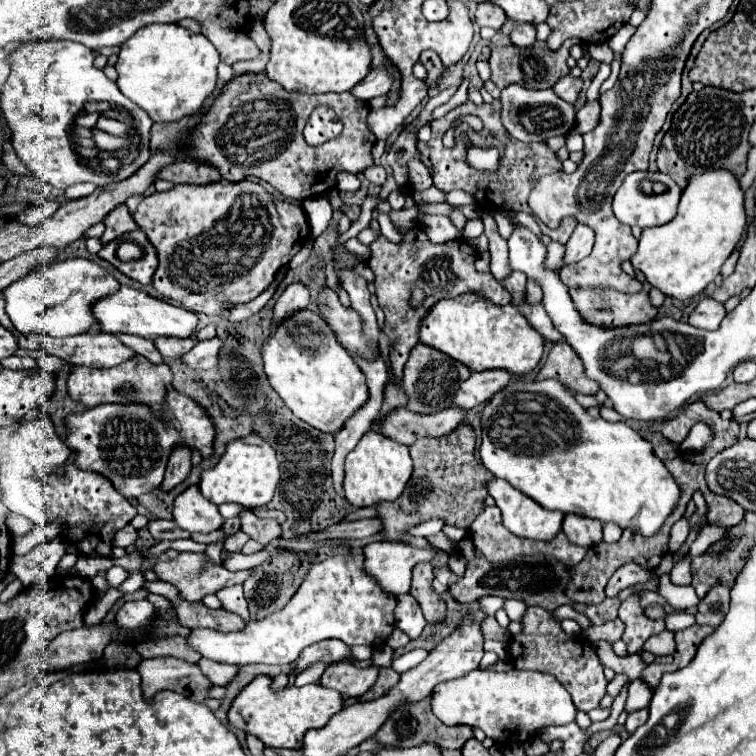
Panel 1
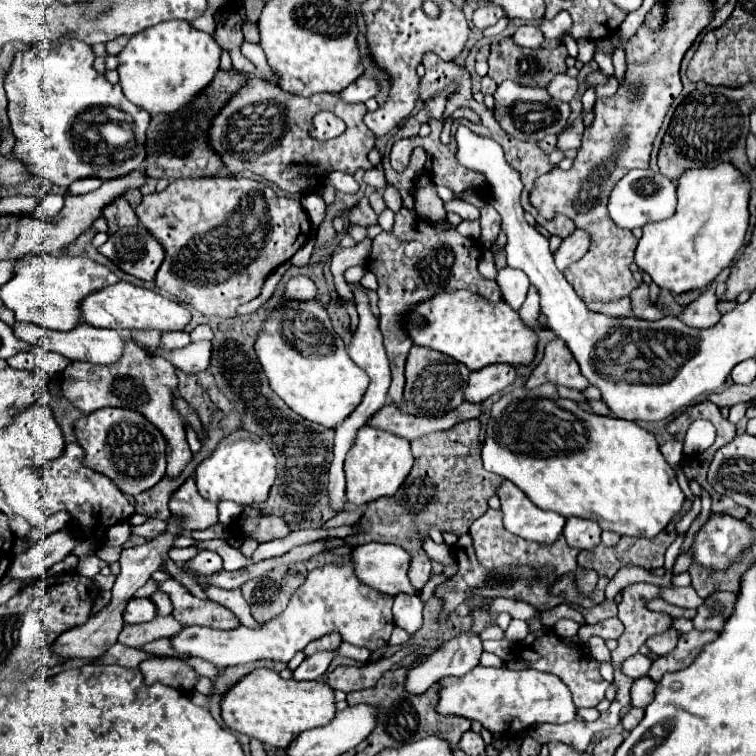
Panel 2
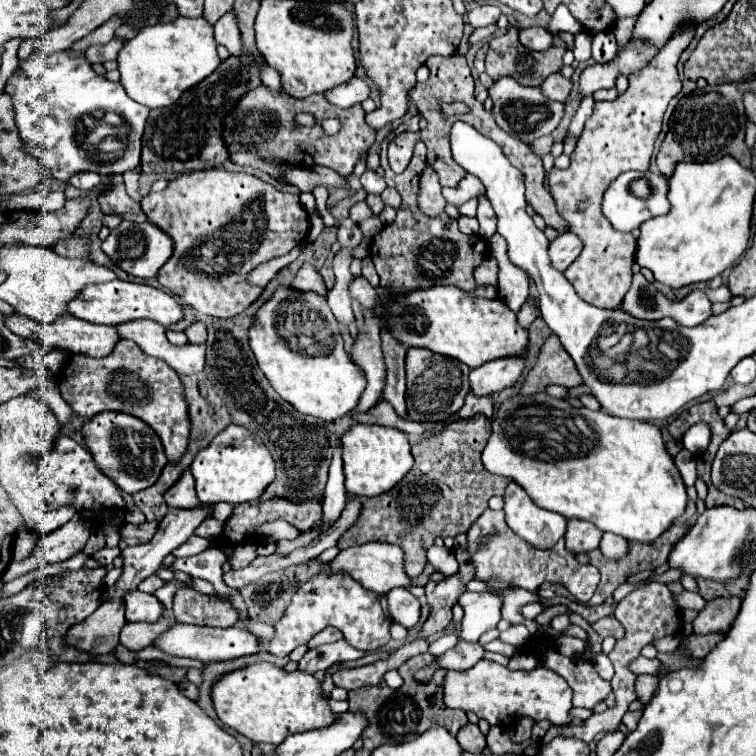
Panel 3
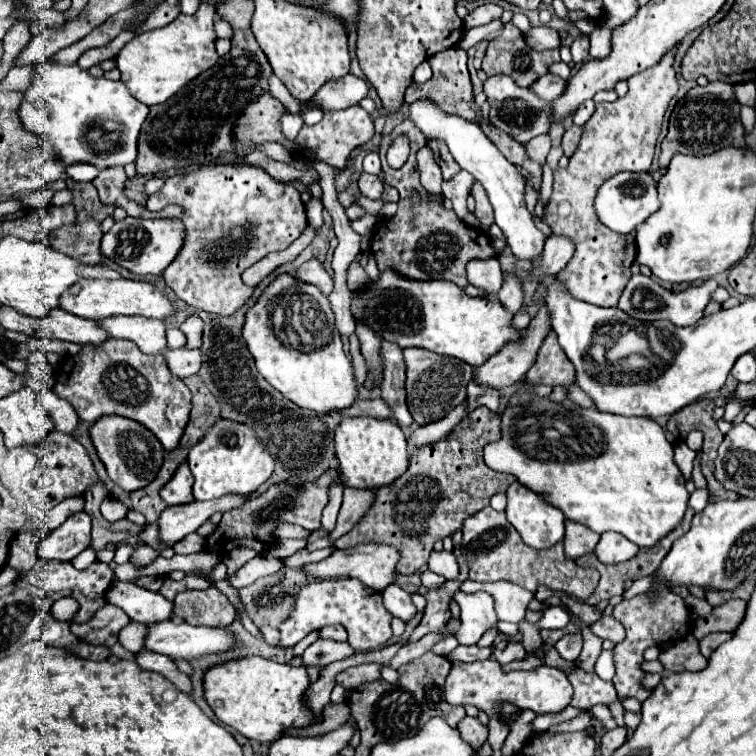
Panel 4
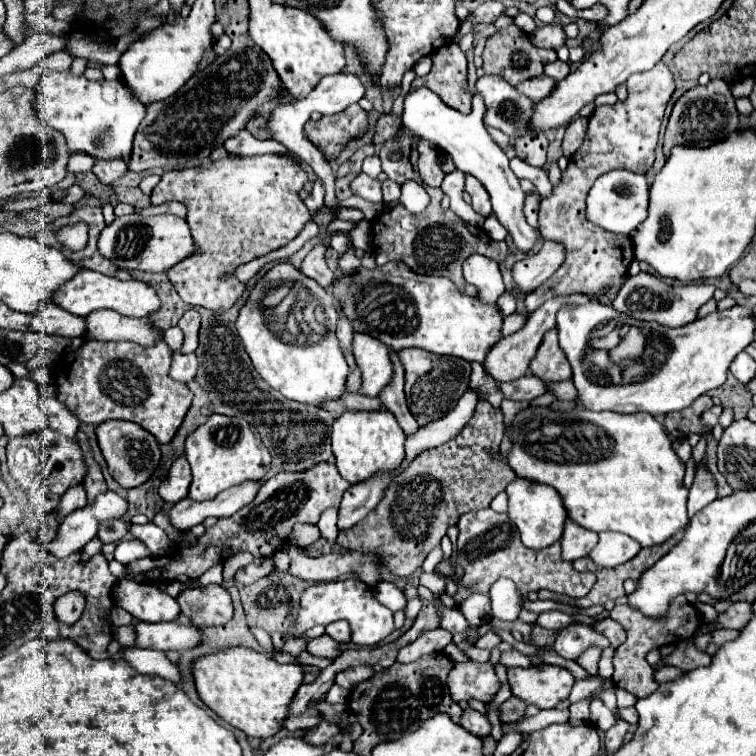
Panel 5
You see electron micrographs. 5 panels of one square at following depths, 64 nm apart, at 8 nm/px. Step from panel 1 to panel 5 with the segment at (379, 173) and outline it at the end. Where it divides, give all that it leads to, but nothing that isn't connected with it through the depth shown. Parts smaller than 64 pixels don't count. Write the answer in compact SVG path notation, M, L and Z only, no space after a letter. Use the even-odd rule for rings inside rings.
M358 174L356 180L350 184L356 196L362 196L370 202L382 202L382 190L380 190L380 180L372 178L368 174Z

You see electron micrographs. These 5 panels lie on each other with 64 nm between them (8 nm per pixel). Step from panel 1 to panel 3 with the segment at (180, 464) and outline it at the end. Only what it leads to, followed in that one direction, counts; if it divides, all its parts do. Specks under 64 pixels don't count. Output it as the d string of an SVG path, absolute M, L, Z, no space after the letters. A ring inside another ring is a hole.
M120 340L116 352L104 360L92 360L88 356L70 356L62 370L60 394L84 418L100 414L104 410L118 410L134 414L156 430L160 436L168 462L176 464L188 450L190 420L184 400L184 386L178 374L160 358L152 358L140 350L132 340Z

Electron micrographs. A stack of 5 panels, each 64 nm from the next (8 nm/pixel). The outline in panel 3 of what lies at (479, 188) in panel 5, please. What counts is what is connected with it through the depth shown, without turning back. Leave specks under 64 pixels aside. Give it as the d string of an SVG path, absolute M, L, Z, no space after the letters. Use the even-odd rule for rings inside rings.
M486 196L478 198L478 222L480 222L480 236L482 238L492 238L496 234L496 214L494 208L488 204Z

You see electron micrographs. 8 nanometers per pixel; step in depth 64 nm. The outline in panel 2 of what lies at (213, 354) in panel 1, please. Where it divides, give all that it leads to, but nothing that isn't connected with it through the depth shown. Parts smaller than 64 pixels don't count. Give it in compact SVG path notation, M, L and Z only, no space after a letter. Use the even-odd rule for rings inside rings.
M192 342L188 348L182 348L180 352L170 352L168 356L170 362L184 372L202 372L210 366L212 342Z

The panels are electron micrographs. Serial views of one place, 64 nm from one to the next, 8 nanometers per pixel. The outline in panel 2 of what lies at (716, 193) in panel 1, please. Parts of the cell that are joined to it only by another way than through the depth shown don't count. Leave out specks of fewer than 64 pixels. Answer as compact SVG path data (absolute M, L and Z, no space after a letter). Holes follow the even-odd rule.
M720 164L718 168L688 170L678 180L678 206L676 214L668 220L646 224L642 238L636 248L634 262L640 270L650 274L652 282L660 288L666 288L674 294L706 288L726 266L732 264L738 250L744 246L748 230L748 198L750 198L750 180L732 168L732 164Z

